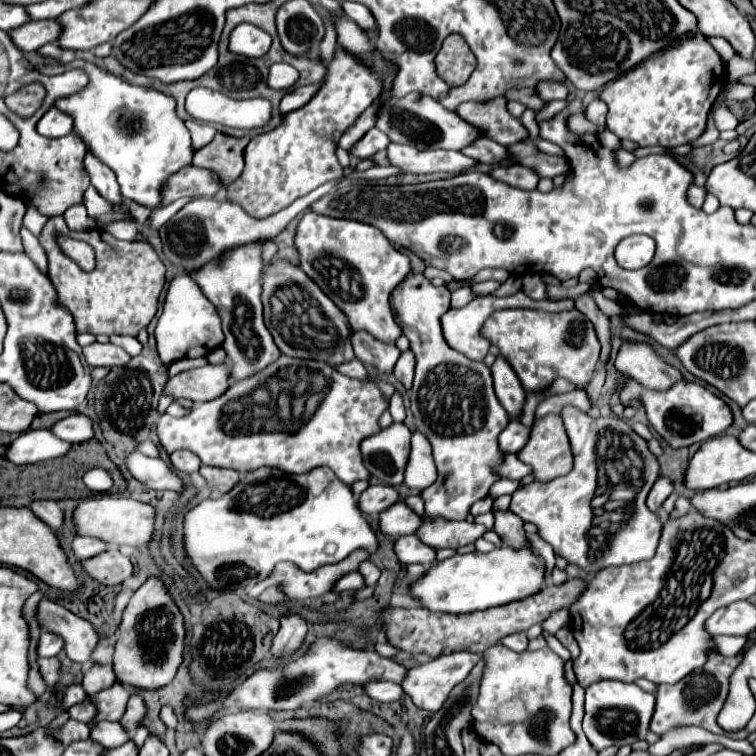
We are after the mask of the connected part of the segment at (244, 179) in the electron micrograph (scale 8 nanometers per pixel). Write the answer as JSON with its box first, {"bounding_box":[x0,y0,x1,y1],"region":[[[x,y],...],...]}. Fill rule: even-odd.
{"bounding_box":[227,46,381,218],"region":[[[337,46],[317,96],[313,96],[309,104],[285,114],[275,130],[251,138],[245,148],[245,168],[241,176],[229,184],[227,200],[241,204],[241,208],[253,218],[265,218],[287,208],[293,200],[317,186],[341,178],[343,166],[335,154],[339,138],[381,94],[381,90],[381,74],[373,72],[369,64],[353,58],[345,48]]]}

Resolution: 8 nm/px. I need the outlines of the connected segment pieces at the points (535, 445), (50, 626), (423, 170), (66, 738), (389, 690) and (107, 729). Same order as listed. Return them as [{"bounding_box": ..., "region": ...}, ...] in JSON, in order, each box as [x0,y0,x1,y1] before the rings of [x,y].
[{"bounding_box":[517,414,573,482],"region":[[[549,414],[537,418],[531,426],[529,442],[517,456],[533,468],[537,482],[549,482],[557,476],[569,474],[573,468],[573,454],[561,416]]]},{"bounding_box":[37,600,97,664],"region":[[[41,600],[37,608],[37,622],[41,630],[63,638],[63,652],[71,660],[79,664],[91,660],[91,650],[97,644],[97,632],[87,620],[71,614],[67,608],[51,600]]]},{"bounding_box":[387,142,479,174],"region":[[[393,142],[387,146],[387,156],[393,166],[399,166],[403,172],[411,174],[427,174],[427,172],[461,174],[479,164],[477,160],[465,156],[463,152],[457,152],[457,156],[429,156],[425,152],[417,152],[411,146]]]},{"bounding_box":[57,720,89,746],"region":[[[69,720],[69,722],[61,728],[61,732],[57,734],[57,738],[59,738],[65,746],[71,744],[71,742],[75,742],[75,740],[85,740],[85,738],[89,738],[89,726],[83,724],[83,722],[79,722],[79,720]]]},{"bounding_box":[365,682,403,702],"region":[[[369,682],[365,684],[365,692],[379,702],[395,702],[403,696],[403,688],[393,682]]]},{"bounding_box":[91,722,129,748],"region":[[[99,722],[91,730],[91,738],[105,748],[117,748],[129,740],[129,734],[117,722]]]}]

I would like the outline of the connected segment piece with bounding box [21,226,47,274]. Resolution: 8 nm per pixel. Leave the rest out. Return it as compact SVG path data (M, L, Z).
M21 226L21 238L25 254L35 262L35 266L39 268L39 272L47 274L47 255L38 238L33 238L31 232L29 232L25 226Z

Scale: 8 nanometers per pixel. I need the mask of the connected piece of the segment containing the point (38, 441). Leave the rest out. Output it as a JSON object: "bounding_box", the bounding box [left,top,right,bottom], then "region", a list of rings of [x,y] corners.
{"bounding_box":[5,430,69,464],"region":[[[27,430],[11,442],[5,456],[13,464],[37,464],[43,460],[59,458],[69,448],[69,442],[57,440],[49,430]]]}

